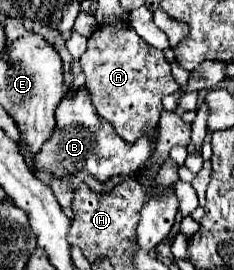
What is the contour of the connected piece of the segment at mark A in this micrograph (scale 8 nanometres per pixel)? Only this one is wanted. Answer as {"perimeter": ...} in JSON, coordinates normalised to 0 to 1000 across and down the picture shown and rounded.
{"perimeter":[[[521,85],[521,100],[419,100],[376,144],[376,181],[342,211],[342,233],[419,426],[479,456],[496,493],[556,530],[675,463],[692,359],[769,322],[735,293],[701,196],[607,152],[547,85]]]}

